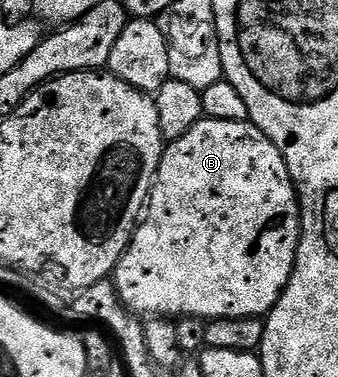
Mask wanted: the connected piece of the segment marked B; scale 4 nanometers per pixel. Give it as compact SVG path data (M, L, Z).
M202 119L182 139L171 142L165 148L152 191L148 194L148 204L142 220L128 250L120 256L114 270L116 294L129 313L140 319L199 319L208 321L240 321L243 317L267 318L272 308L288 286L292 268L296 266L296 252L300 246L300 202L296 196L296 186L288 173L286 163L274 147L272 140L251 121L214 121Z

